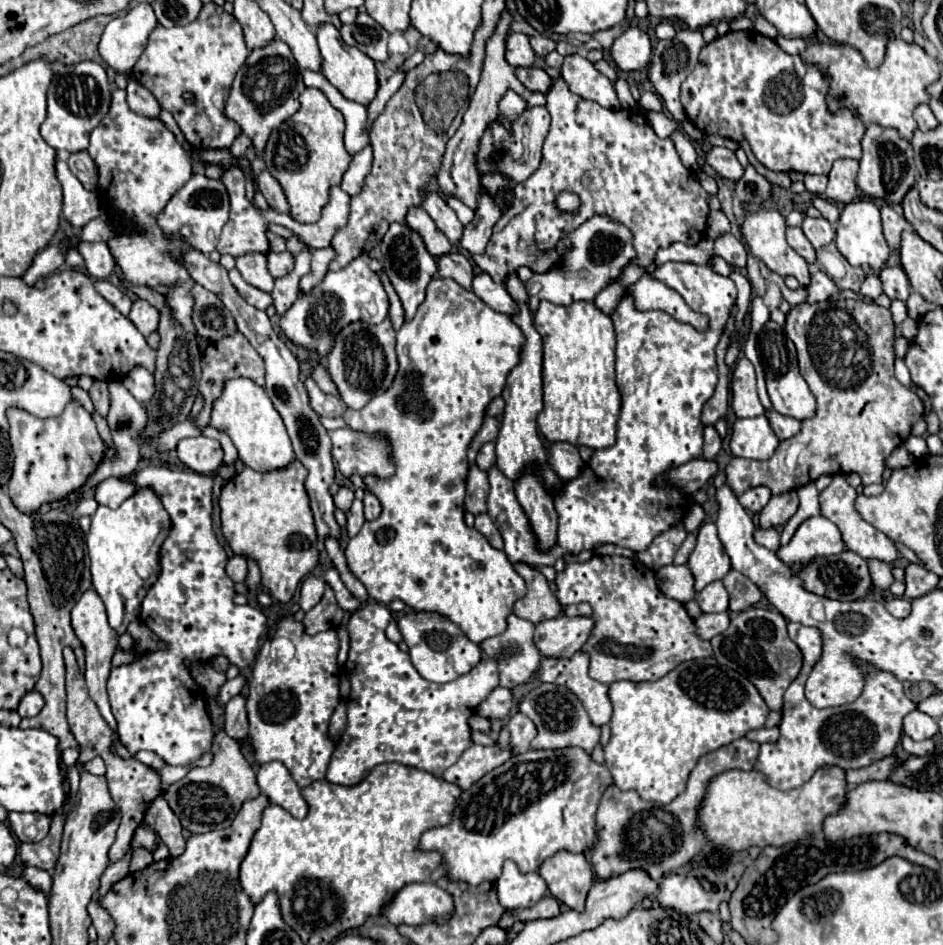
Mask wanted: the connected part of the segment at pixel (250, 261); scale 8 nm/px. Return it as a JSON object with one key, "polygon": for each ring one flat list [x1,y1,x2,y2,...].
{"polygon":[[246,253,236,257,236,269,242,273,242,277,262,289,262,291,272,291,274,287,274,277,266,269,266,255,264,253]]}

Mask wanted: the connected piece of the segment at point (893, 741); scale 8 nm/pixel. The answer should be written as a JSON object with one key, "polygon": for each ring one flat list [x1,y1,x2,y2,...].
{"polygon":[[790,621,788,633,790,639,800,647,804,665,798,677,790,683,790,687,784,693,780,739,776,743,760,745,754,769,762,771,772,787,784,791,804,785,818,767,838,765,846,771,860,769,894,753,894,747,902,737,902,719,916,709,916,703,912,703,904,695,902,683,892,673,874,671,872,667,868,667,870,677,864,685,862,695,854,703,844,705,844,711,822,711,810,705,804,697,804,683,814,663,820,659,822,651,820,631]]}

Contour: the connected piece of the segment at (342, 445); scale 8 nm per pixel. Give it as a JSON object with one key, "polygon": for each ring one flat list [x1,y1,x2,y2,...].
{"polygon":[[344,427,330,431,328,435,332,439,332,457,336,459,336,465,344,477,392,477,392,473,396,473,396,465,392,465,392,445,388,445,388,437,384,437,384,433,360,433]]}

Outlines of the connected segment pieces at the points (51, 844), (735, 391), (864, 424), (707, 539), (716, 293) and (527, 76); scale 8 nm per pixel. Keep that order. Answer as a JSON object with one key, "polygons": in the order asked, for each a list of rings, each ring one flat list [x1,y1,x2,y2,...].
{"polygons":[[[54,815,50,833,46,839,36,843,22,843,20,845,20,857,26,865,36,865,42,869,52,869,58,853,60,853,60,837,62,837,62,827,64,827,64,815]],[[746,357,736,361,736,369,732,373,732,411,738,419,764,415,764,407,756,393,754,367]],[[850,299,800,303,790,307,790,311,786,313,784,329,798,349,800,373,806,379,812,395,816,397,816,415,804,419,800,433,796,433,796,437,790,437,788,441,782,441,768,461,734,457,724,469,726,485,734,491,736,497,740,497,746,489,756,485,766,485,774,495,778,495,816,481,820,475,836,473,858,473,864,487,872,483,882,483,882,473,886,469,884,459,906,441,912,425,924,415,924,403,920,401,920,397,894,377,896,355,892,349,894,323,890,319,890,311,880,305,866,305,862,301]],[[704,523,698,529,698,543,688,559,688,567,694,575,696,593,708,583,722,579,730,571,730,559,718,539,714,523]],[[682,261,656,267,652,277,664,281,670,289,676,289,692,311,704,313,704,317,708,317,708,327,698,331,688,323,668,317,664,311,638,311,632,293,622,297,612,313,618,339,616,379,622,395,616,443,594,451,582,473,564,483,560,493,556,493,558,537,554,547,548,551,538,549,536,533,514,495,512,479,504,477,496,465,488,469,488,513,504,539,504,551,512,563,522,561,532,567,554,567,556,559,568,553,580,553,582,549,594,551,608,543,642,553,660,533,684,519,690,499,676,487,658,487,656,479,702,457,700,413,702,405,712,397,718,381,714,349,736,303,736,285,730,277,722,277,706,265]],[[518,67,516,69,516,77,522,81,522,85,528,89,528,91,540,91,540,93,548,93,550,85,552,85,552,79,546,75,546,71,542,71,540,67,530,67,530,69,524,69,524,67]]]}

